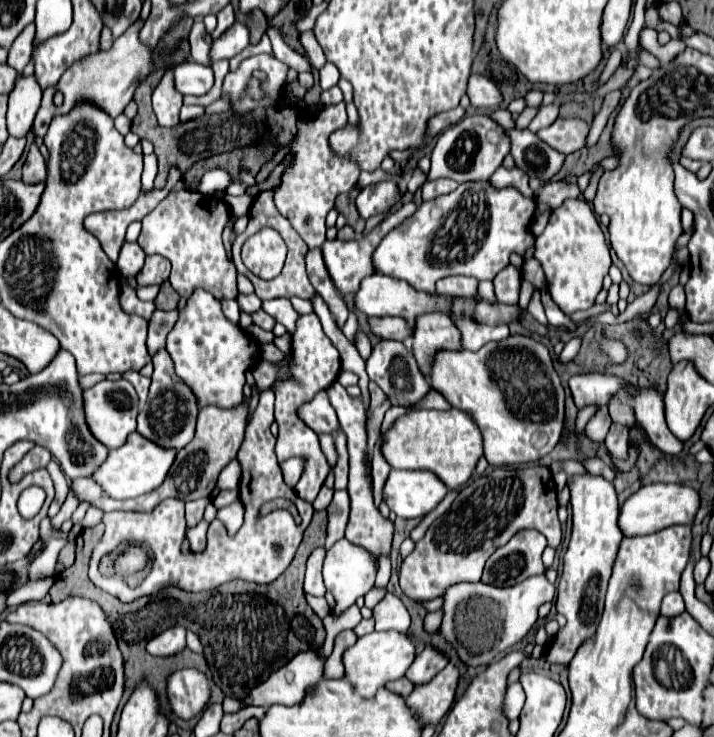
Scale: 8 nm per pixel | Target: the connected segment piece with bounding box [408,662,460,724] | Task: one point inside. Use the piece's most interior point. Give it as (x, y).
(432, 700)

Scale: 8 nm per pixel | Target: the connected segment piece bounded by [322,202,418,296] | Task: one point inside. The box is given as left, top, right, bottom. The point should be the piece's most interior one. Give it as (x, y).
(348, 262)

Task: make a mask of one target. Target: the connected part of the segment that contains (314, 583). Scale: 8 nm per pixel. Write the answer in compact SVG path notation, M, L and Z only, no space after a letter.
M316 548L310 558L308 558L308 568L306 568L306 580L304 580L304 590L312 596L324 596L326 586L322 582L322 562L324 562L324 548Z

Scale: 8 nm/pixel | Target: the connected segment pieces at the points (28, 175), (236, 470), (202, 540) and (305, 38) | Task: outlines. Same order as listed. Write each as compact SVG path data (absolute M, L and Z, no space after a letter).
M34 142L28 150L24 168L22 168L22 182L24 184L40 184L46 180L46 162Z
M232 460L218 476L218 482L216 482L216 488L218 490L236 490L238 488L238 482L240 482L240 466L238 466L238 460Z
M204 520L192 528L186 528L186 538L194 552L200 552L206 546L206 530L208 530L208 522L204 522Z
M302 32L302 34L300 34L300 42L302 42L302 46L304 46L304 50L306 50L308 58L310 58L310 62L312 62L316 68L322 68L322 66L326 64L326 58L324 58L324 52L322 52L322 48L318 46L314 34L312 34L312 32Z

